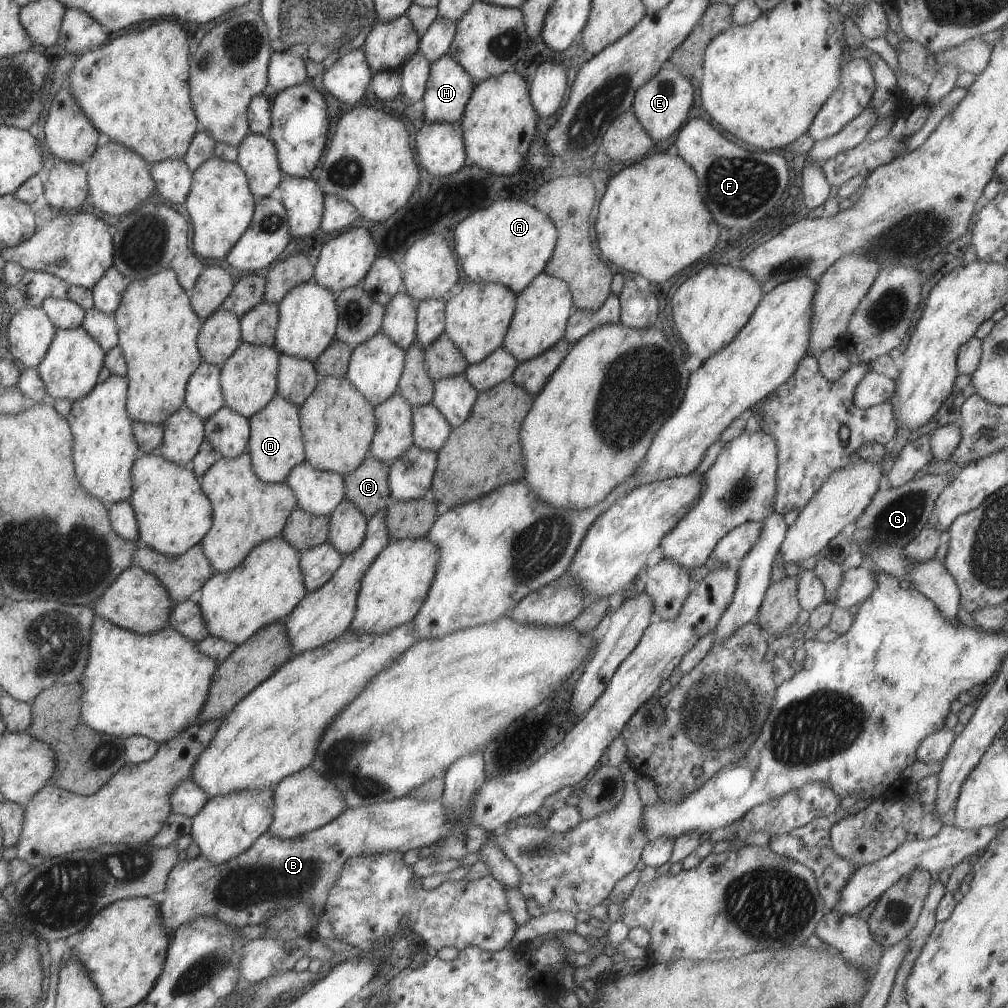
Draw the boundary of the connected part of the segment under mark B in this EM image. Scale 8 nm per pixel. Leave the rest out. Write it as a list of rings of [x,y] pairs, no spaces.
[[[406,796],[373,805],[348,807],[332,822],[296,838],[280,838],[272,831],[266,831],[248,850],[220,864],[214,864],[204,855],[198,855],[194,859],[186,857],[178,861],[178,864],[169,872],[164,891],[166,898],[159,903],[163,924],[172,933],[177,926],[198,915],[214,915],[219,921],[242,929],[244,926],[264,923],[275,911],[288,911],[300,903],[309,903],[313,921],[319,923],[325,916],[330,889],[335,882],[338,882],[341,870],[350,857],[418,850],[423,846],[438,842],[452,825],[453,821],[449,820],[449,815],[441,800],[421,801]]]

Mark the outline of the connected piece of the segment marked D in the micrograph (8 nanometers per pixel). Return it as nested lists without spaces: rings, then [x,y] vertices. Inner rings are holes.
[[[276,393],[262,410],[248,419],[251,430],[248,452],[256,476],[267,483],[279,483],[286,480],[289,472],[305,460],[305,442],[299,406],[280,393]]]

